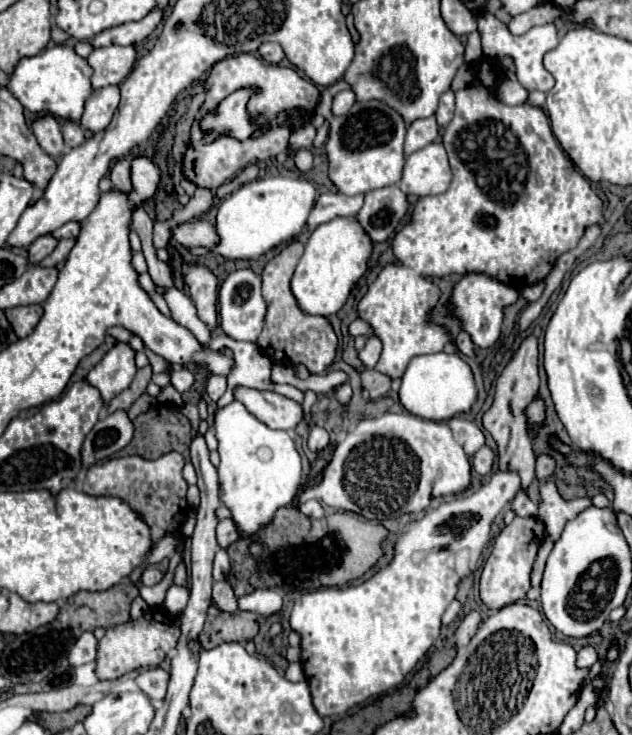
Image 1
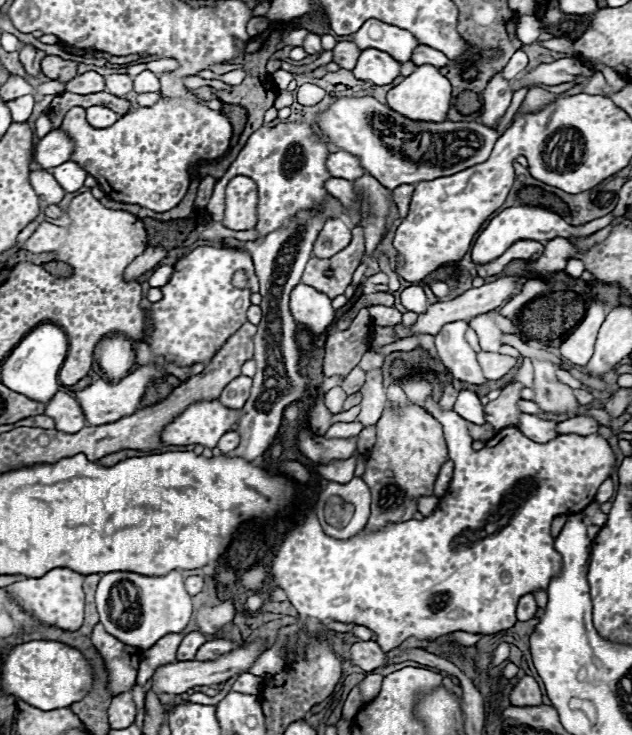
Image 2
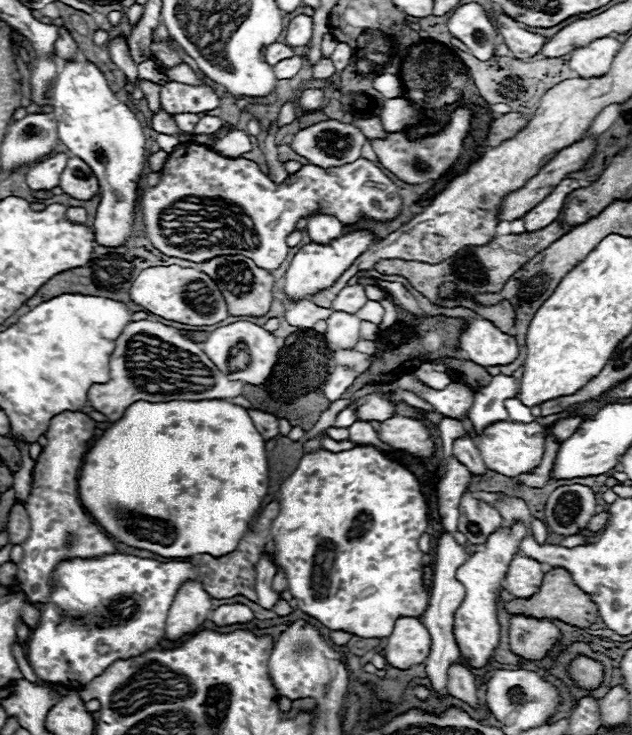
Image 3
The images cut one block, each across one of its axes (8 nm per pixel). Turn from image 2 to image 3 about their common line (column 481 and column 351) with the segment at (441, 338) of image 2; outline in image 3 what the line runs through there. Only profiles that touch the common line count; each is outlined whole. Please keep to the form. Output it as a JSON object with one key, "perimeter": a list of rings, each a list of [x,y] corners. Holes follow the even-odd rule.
{"perimeter":[[[336,366],[334,372],[328,376],[328,380],[326,380],[326,384],[324,384],[324,396],[326,396],[330,402],[338,400],[338,398],[344,394],[344,390],[346,390],[356,378],[358,378],[356,370],[346,368],[346,366]]]}

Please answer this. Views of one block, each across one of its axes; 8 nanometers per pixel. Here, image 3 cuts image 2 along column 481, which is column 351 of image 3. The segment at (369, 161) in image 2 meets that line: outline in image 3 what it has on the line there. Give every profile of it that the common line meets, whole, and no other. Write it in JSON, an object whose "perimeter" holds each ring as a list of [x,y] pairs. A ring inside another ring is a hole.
{"perimeter":[[[324,120],[320,124],[314,124],[310,128],[304,128],[294,134],[292,140],[292,150],[310,160],[314,166],[320,168],[334,168],[334,166],[344,166],[354,160],[358,160],[362,154],[362,146],[366,142],[366,136],[360,130],[336,130],[334,144],[328,138],[328,122]]]}

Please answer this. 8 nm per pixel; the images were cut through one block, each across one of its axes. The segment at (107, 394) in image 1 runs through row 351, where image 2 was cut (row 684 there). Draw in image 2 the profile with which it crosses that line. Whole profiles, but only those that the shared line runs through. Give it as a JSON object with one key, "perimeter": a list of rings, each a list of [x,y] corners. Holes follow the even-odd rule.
{"perimeter":[[[102,624],[94,626],[92,644],[102,654],[110,674],[110,692],[112,696],[130,690],[136,682],[136,670],[140,664],[140,648],[122,644],[118,638],[110,636]]]}

